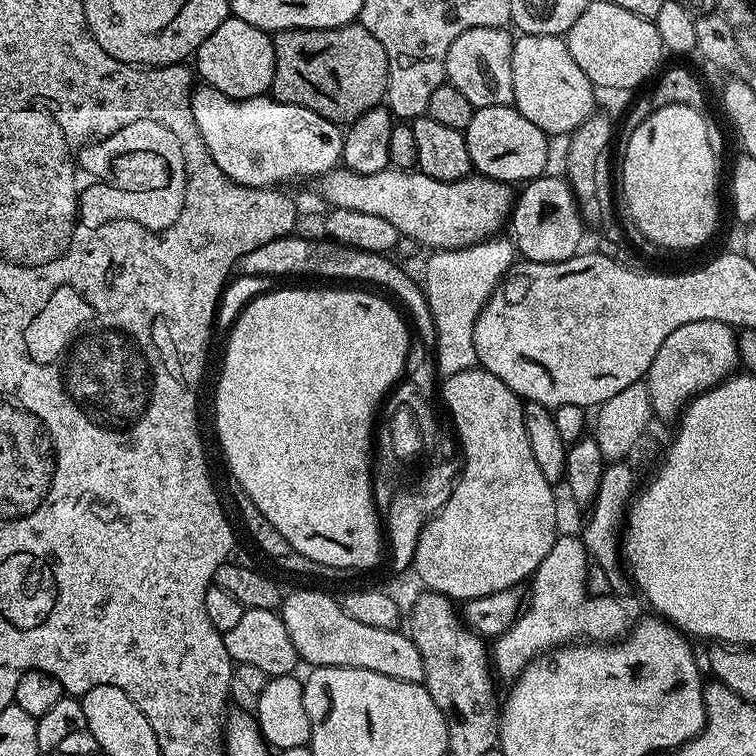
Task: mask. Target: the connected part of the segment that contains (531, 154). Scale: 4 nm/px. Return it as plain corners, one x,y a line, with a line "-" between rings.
512,104
486,106
473,111
470,126
463,131
470,162
479,175
509,186
520,186
545,175
548,164
548,133
538,130
534,122
522,118

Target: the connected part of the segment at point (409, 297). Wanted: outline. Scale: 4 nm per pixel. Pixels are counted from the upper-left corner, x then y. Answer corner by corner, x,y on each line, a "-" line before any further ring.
293,234
275,239
257,250
252,250
240,259
238,268
246,274
266,274
268,276
284,276
286,274
318,274
321,271
328,276
340,278
342,282
370,282
386,288
407,312
411,320
415,335
419,343
427,349
435,349
437,342
437,330
434,326
433,315
430,314
428,300
424,296
423,287
400,266
398,266
389,255
385,253
362,251
339,245
335,241
316,242
300,238

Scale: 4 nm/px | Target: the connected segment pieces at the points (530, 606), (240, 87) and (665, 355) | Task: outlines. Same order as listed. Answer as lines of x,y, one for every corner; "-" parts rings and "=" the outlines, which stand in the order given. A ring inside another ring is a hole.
557,535
546,558
530,577
532,589
526,592
526,603
516,621
490,644
490,661
495,675
507,682
515,681
527,664
561,646
580,641
615,642
628,635
630,619
624,609
624,600
615,595
589,596
587,570
590,553
583,539
577,536
=
237,16
228,19
202,42
196,51
194,68
205,85
235,100
249,100
263,96
272,87
274,78
274,46
272,36
250,22
242,22
-
196,63
196,64
195,64
-
200,71
200,72
199,72
=
686,322
686,326
678,326
666,342
662,342
662,347
658,349
658,354
654,354
654,362
648,367
646,373
646,383
652,411
657,417
664,420
675,421
679,417
683,407
692,397
699,392
704,392
708,388
713,388
721,380
727,380
738,368
738,350
736,349
736,332
731,324
714,322

